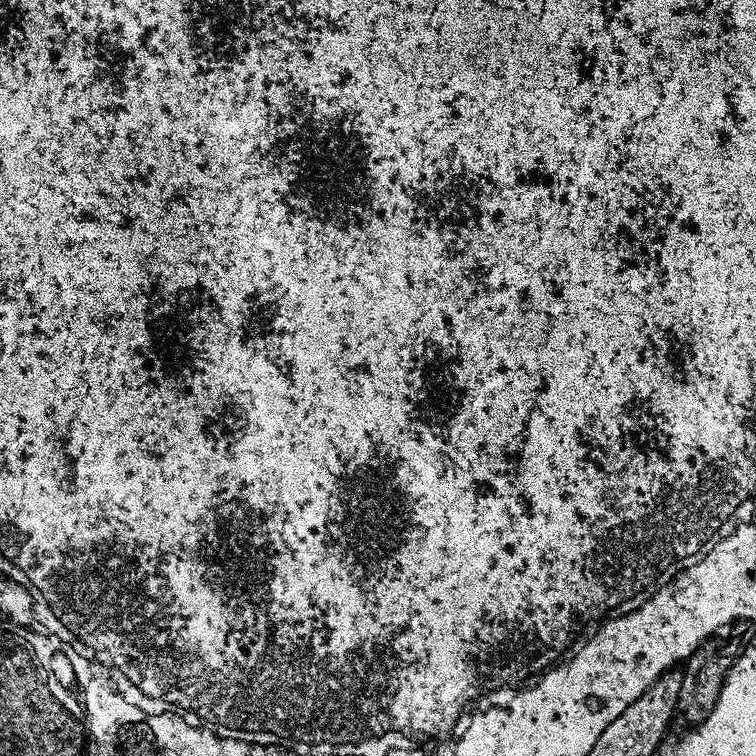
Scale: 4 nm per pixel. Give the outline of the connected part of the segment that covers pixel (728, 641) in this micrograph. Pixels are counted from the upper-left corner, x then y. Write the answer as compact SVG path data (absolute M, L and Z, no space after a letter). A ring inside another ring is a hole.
M737 620L735 624L721 628L717 635L703 640L688 657L682 668L684 677L678 709L679 719L684 719L688 726L699 726L710 714L712 707L716 705L720 687L724 684L724 679L728 677L728 672L734 666L734 662L738 662L745 646L754 639L752 628L754 628L753 621Z

